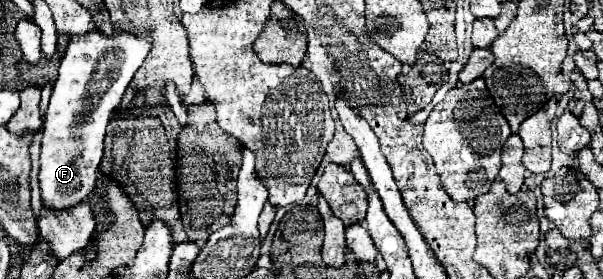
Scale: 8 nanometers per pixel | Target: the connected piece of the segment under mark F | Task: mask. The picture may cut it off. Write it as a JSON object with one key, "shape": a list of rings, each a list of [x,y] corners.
{"shape":[[[90,32],[86,38],[70,38],[42,126],[38,182],[44,208],[68,210],[96,188],[106,126],[148,52],[150,38],[134,38],[124,32],[116,36]]]}

